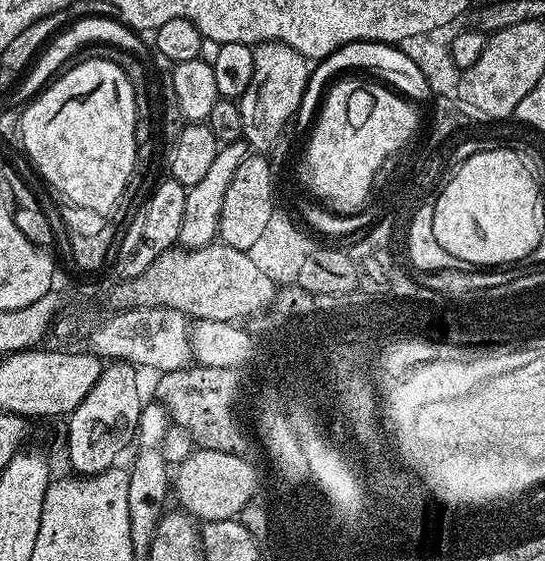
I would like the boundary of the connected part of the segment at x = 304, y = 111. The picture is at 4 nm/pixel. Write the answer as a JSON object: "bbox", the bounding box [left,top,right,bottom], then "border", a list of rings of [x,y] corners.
{"bbox":[294,40,433,126],"border":[[[363,40],[361,44],[347,44],[346,46],[342,46],[334,54],[325,56],[323,60],[319,61],[311,69],[308,77],[308,85],[305,88],[305,93],[302,94],[300,108],[294,117],[295,123],[305,124],[305,126],[311,125],[315,121],[318,115],[318,109],[333,81],[343,77],[345,74],[360,73],[387,82],[395,91],[399,92],[401,96],[407,98],[409,101],[431,101],[433,99],[430,82],[426,82],[426,74],[422,74],[422,70],[414,62],[414,58],[410,58],[410,54],[406,54],[399,46],[394,44]]]}

